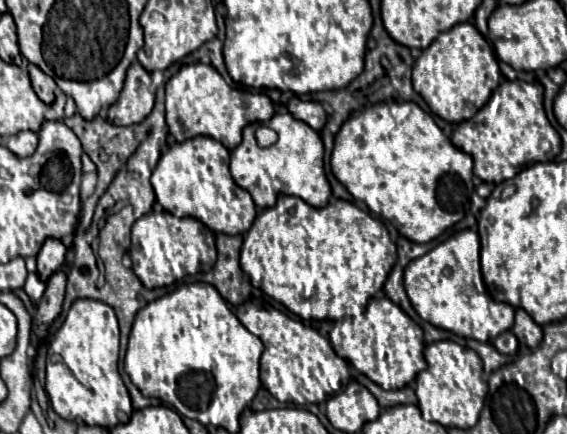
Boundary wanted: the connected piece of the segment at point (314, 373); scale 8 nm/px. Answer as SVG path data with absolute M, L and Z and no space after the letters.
M244 301L236 307L236 317L240 323L254 335L258 335L264 343L260 379L264 387L284 403L320 403L326 401L336 391L344 389L350 381L348 363L338 357L326 337L322 337L316 329L296 321L276 309L256 307L250 301Z

